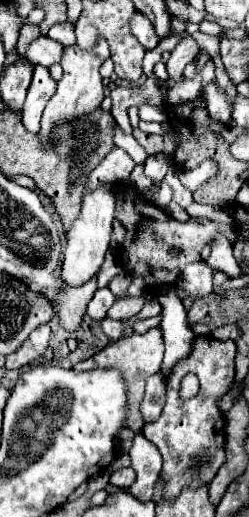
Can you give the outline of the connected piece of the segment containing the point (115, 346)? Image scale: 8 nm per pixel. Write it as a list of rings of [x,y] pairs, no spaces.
[[[153,327],[149,329],[147,333],[139,335],[139,333],[133,333],[129,337],[123,337],[123,339],[117,339],[117,341],[111,341],[103,351],[95,353],[93,357],[77,363],[75,367],[79,371],[87,371],[87,369],[97,369],[97,367],[117,367],[123,371],[123,377],[125,377],[125,383],[127,383],[127,411],[129,411],[129,419],[127,419],[127,427],[135,433],[141,433],[145,421],[141,417],[141,411],[139,411],[139,405],[141,405],[141,399],[143,399],[143,391],[145,391],[145,379],[159,373],[161,371],[161,363],[163,363],[163,331],[161,327]]]

